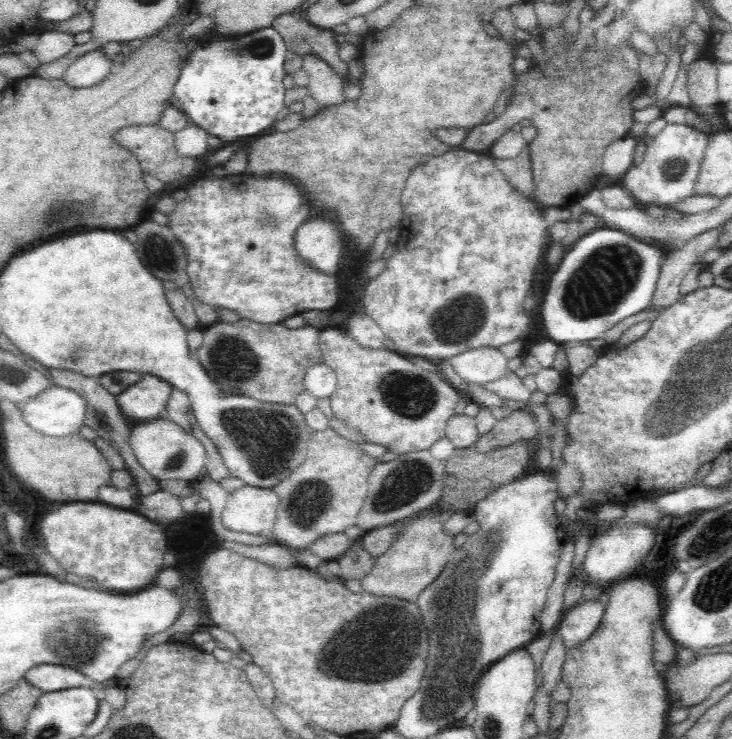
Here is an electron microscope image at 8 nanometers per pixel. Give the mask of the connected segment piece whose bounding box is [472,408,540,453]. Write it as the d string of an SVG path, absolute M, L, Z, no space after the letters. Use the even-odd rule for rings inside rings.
M526 408L516 409L507 417L497 420L492 430L479 436L472 448L478 453L486 453L514 444L520 439L532 440L538 433L534 415Z

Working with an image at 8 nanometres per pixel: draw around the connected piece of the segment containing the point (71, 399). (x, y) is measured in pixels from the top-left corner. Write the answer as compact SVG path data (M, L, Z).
M52 385L40 396L22 404L22 419L46 436L78 433L84 426L86 401L71 388Z

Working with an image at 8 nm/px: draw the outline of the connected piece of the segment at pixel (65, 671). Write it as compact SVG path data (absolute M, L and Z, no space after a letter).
M40 664L26 672L24 681L44 694L79 688L84 686L84 682L88 682L88 679L85 674L77 672L74 668L58 664Z

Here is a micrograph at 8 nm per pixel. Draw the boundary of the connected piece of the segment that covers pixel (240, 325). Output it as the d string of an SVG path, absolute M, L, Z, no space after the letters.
M242 317L236 322L218 319L204 329L202 346L195 350L194 355L198 357L200 365L212 380L215 380L226 393L234 389L240 394L262 402L294 405L296 396L304 391L303 380L306 371L321 362L319 331L318 326L308 324L302 328L288 329L282 323L267 325Z

